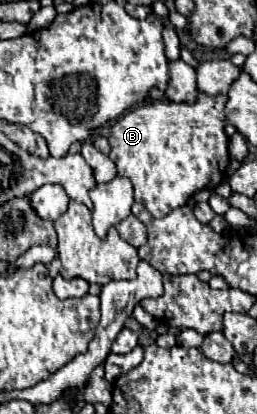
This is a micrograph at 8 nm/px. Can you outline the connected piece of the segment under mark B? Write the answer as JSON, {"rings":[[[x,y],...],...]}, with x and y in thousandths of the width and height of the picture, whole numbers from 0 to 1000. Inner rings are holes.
{"rings":[[[767,222],[759,246],[658,246],[611,242],[588,251],[549,251],[479,275],[424,314],[432,382],[455,396],[455,420],[510,435],[525,454],[525,483],[564,493],[564,502],[603,522],[634,527],[665,507],[720,498],[735,478],[774,459],[837,459],[875,430],[891,406],[891,329],[875,319],[883,227],[805,232]]]}

